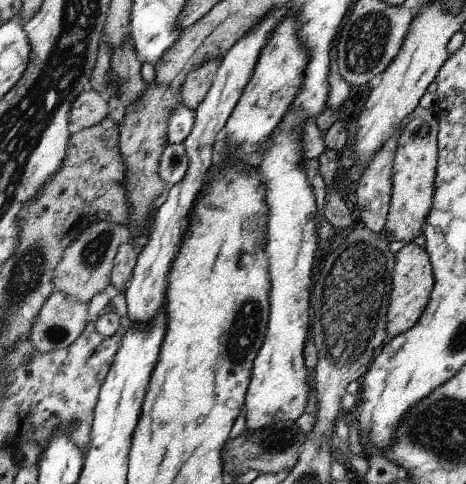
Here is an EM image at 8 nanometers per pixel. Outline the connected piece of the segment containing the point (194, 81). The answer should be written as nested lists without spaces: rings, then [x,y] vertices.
[[[220,58],[213,59],[202,66],[198,66],[196,70],[189,74],[180,96],[180,102],[186,108],[196,110],[197,106],[204,100],[204,97],[210,90],[219,63]]]

